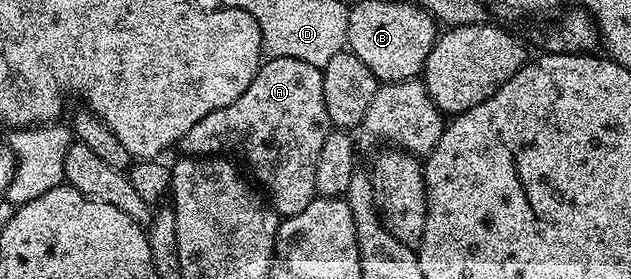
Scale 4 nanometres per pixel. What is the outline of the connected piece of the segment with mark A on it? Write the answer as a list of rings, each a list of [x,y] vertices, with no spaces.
[[[277,56],[260,66],[249,89],[237,101],[209,113],[209,117],[201,117],[183,135],[181,147],[191,157],[219,157],[236,151],[259,178],[258,186],[265,192],[269,206],[276,215],[286,217],[301,213],[316,198],[317,156],[332,129],[329,109],[325,109],[322,70],[308,61]]]

